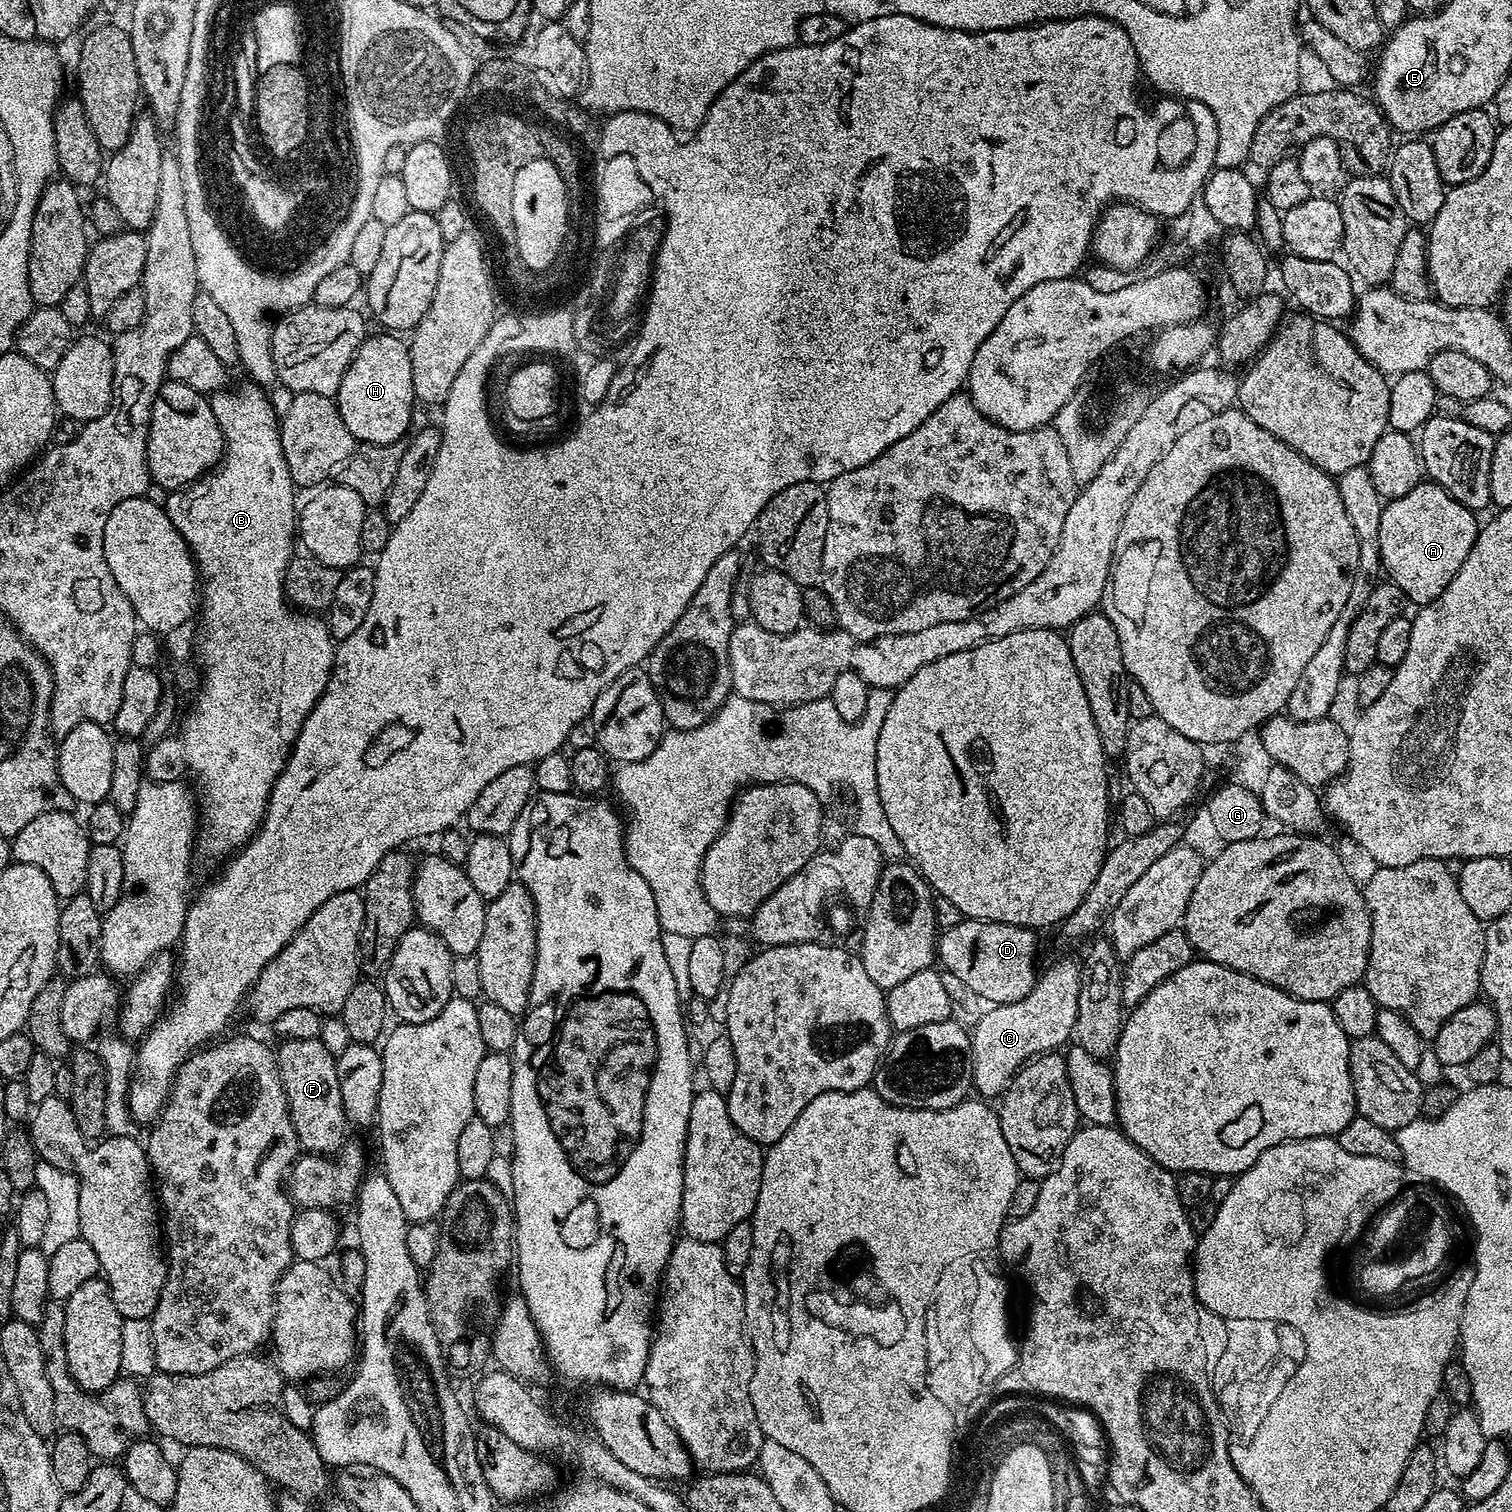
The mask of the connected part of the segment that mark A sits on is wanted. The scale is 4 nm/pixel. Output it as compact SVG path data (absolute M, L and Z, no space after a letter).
M1422 482L1410 494L1383 505L1379 527L1383 571L1402 590L1405 601L1423 606L1450 586L1476 541L1476 518L1475 511L1455 501L1446 489L1433 482Z

